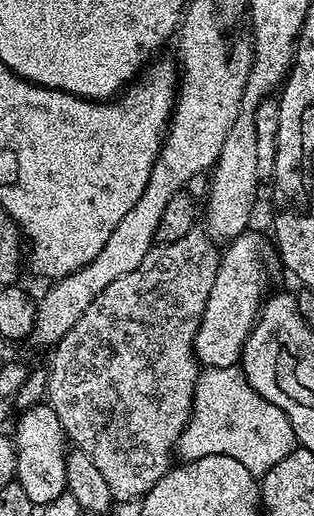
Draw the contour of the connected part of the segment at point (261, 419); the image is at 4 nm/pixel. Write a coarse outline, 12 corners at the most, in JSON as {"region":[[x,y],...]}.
{"region":[[241,367],[199,375],[183,461],[227,456],[261,478],[295,447]]}

